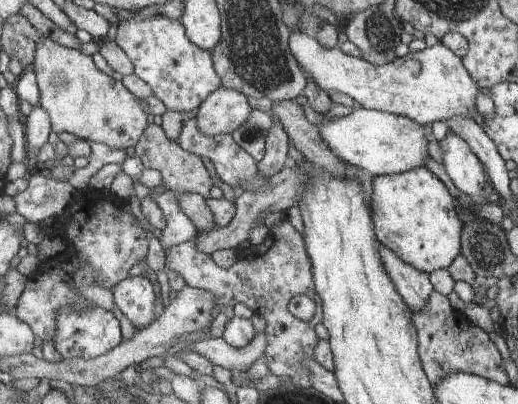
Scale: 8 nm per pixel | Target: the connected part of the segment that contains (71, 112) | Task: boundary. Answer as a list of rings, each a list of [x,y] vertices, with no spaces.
[[[43,36],[37,43],[31,68],[40,90],[40,107],[47,111],[53,132],[67,132],[79,140],[127,150],[136,146],[148,127],[142,104],[122,85],[121,79],[100,71],[92,57],[77,48],[65,47]]]

